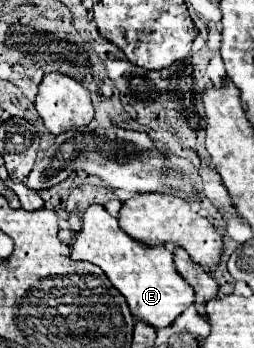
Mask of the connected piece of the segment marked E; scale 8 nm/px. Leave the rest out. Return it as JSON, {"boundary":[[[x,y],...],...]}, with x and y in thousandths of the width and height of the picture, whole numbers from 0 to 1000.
{"boundary":[[[354,589],[331,606],[331,618],[323,618],[323,658],[291,675],[276,710],[283,710],[283,744],[299,744],[299,750],[354,750],[354,756],[386,761],[417,784],[433,813],[496,853],[520,905],[535,905],[543,917],[591,928],[598,940],[654,940],[654,934],[669,934],[740,876],[764,871],[756,825],[685,773],[677,721],[654,704],[567,704],[551,693],[512,687],[512,675],[496,675],[472,658],[465,629],[441,624],[402,589]]]}

